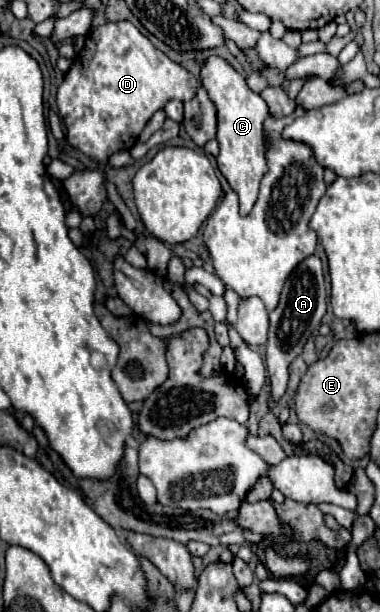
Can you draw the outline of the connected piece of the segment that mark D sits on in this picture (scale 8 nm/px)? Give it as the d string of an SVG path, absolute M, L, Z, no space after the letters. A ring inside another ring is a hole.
M107 21L89 31L83 51L57 89L57 107L67 127L67 143L97 163L97 169L75 169L73 175L63 181L71 205L79 209L83 217L97 215L107 199L105 163L109 155L131 149L155 111L163 109L171 99L191 99L195 89L197 79L185 67L155 49L133 23Z

